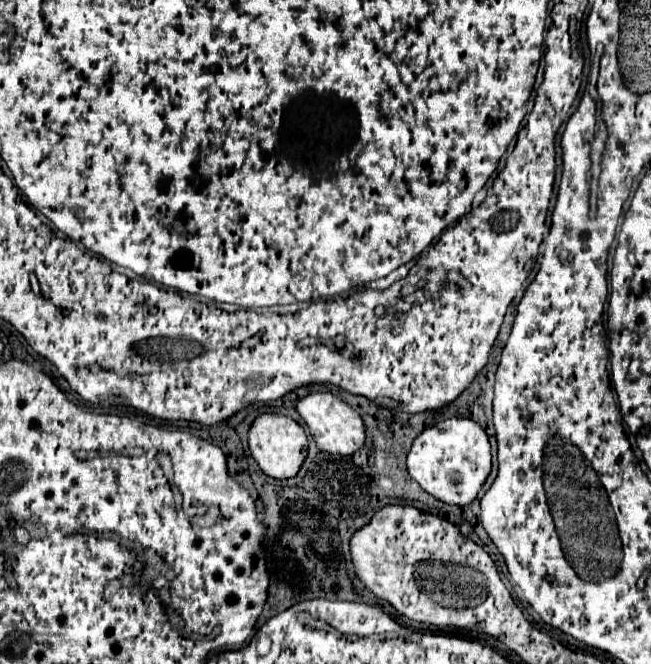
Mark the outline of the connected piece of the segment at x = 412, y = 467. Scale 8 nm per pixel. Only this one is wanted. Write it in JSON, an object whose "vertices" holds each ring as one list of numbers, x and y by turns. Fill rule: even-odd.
{"vertices":[[450,417,438,427,424,429,408,453,408,473,432,497,450,505,468,505,476,499,490,473,490,441,486,431,468,417]]}

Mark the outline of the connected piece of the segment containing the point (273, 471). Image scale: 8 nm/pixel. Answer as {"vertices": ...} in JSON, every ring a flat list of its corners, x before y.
{"vertices":[[262,413,254,419,254,423,248,429,248,447,252,457,256,459,258,467,274,479,288,479,298,473,306,457,306,445,308,445,308,439,304,429,292,417,286,417,286,415]]}

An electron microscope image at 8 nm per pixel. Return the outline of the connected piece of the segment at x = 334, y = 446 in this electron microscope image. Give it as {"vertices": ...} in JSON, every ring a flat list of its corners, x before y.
{"vertices":[[330,391,308,393,306,397,302,397,298,401,296,411,306,421,310,435,314,437,320,451,342,455,342,453,354,453,356,449,362,447,362,443,364,443,364,423,360,419,360,415,348,403,344,403,342,399,338,399]]}

